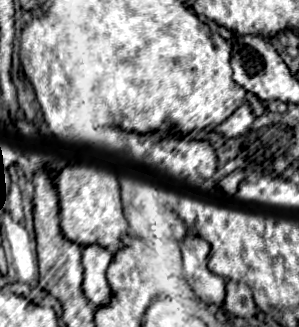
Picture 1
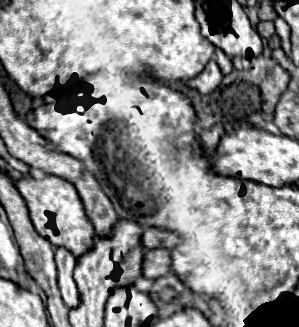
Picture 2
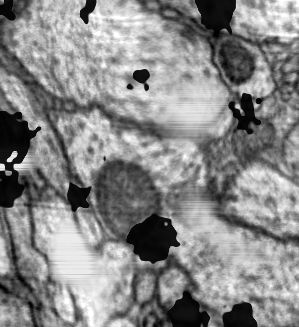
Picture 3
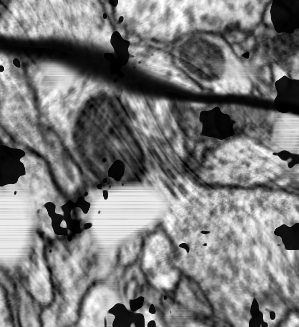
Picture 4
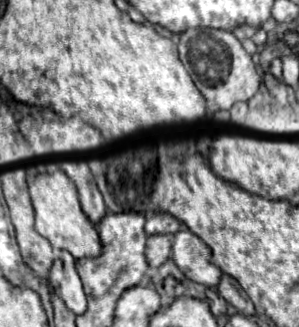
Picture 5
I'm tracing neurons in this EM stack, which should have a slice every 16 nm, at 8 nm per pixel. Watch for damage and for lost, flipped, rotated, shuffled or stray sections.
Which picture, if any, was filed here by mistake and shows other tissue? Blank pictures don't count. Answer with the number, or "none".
none

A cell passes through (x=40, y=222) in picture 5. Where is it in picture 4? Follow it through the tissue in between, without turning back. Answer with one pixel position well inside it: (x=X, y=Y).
(x=29, y=191)

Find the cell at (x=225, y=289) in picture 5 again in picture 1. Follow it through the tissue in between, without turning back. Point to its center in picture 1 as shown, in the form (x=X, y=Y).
(x=238, y=300)

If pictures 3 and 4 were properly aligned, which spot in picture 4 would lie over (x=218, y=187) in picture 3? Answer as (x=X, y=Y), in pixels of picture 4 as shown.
(x=198, y=159)

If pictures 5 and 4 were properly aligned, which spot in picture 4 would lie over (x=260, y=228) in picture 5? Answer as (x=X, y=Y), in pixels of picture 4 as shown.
(x=235, y=215)

